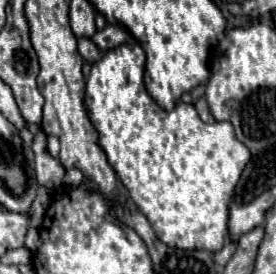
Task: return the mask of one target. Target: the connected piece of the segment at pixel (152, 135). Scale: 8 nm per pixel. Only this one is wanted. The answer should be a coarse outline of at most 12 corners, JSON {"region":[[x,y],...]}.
{"region":[[135,41],[85,109],[157,237],[219,251],[251,153],[193,105],[161,109]]}

